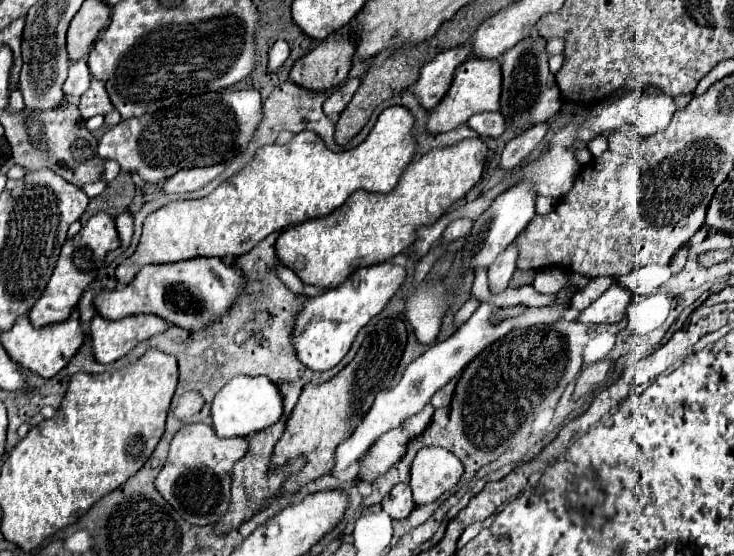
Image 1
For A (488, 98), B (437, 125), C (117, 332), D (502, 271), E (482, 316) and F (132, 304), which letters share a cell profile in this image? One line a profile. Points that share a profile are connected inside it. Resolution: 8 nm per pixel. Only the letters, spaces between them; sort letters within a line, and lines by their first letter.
A B
C
D
E
F

